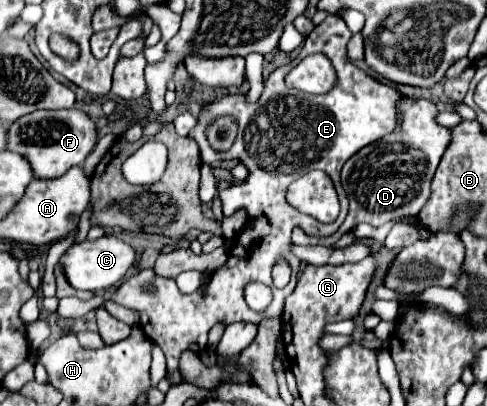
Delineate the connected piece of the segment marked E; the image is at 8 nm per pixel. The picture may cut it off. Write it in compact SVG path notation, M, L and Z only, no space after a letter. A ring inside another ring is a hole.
M328 16L324 22L312 28L308 34L300 54L290 60L288 64L276 68L268 80L264 80L264 92L260 100L254 104L246 104L244 94L216 94L200 112L196 126L190 130L190 138L196 140L200 146L202 162L216 162L216 160L238 160L248 168L248 178L224 190L220 196L222 200L222 214L224 218L232 216L236 210L246 212L246 224L242 232L236 236L228 252L228 262L210 274L210 282L204 290L196 290L192 294L182 294L172 278L156 276L152 268L140 270L138 274L126 278L110 296L112 302L132 308L140 314L140 324L146 336L158 344L168 362L168 382L170 386L178 386L182 382L182 374L178 368L180 354L190 350L194 354L202 354L208 346L208 332L214 324L232 324L232 322L260 322L266 316L280 314L284 306L284 298L294 290L300 273L300 259L290 251L290 234L296 226L304 228L310 236L330 236L334 234L340 224L344 222L349 210L346 191L340 181L342 164L356 154L360 148L368 146L370 142L380 140L384 134L390 134L396 128L396 98L402 94L378 80L370 78L364 70L356 68L348 62L346 44L352 38L352 32L344 24L340 16ZM310 54L324 54L334 70L338 72L338 84L326 94L306 94L306 92L280 92L280 78L284 78L302 58ZM220 112L232 112L238 118L240 130L234 146L230 152L214 152L208 146L204 130L212 118ZM308 170L324 170L334 180L334 186L339 196L340 212L338 220L332 224L316 222L316 218L308 218L302 212L292 210L288 206L284 194L288 184L308 172ZM276 256L284 256L292 266L292 280L286 288L274 288L270 270L274 266ZM146 282L154 282L156 292L148 294L142 286ZM248 282L264 282L272 288L274 300L264 312L254 312L244 302L244 286ZM196 346L196 348L194 348Z

